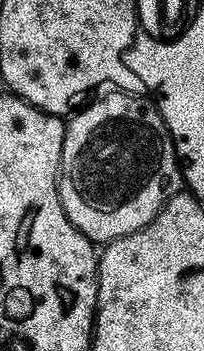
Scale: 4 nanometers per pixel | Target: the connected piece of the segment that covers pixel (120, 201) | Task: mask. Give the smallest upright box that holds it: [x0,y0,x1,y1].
[57,93,183,243]

